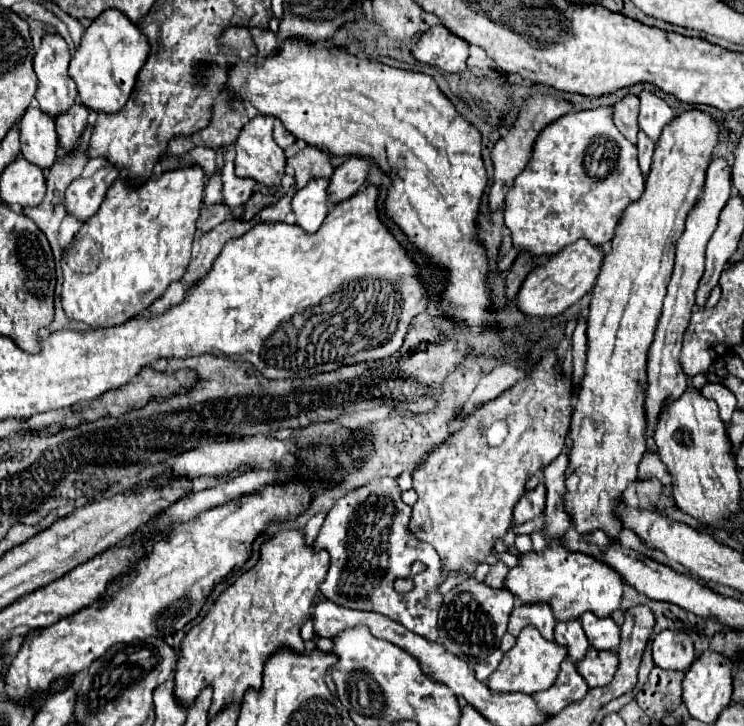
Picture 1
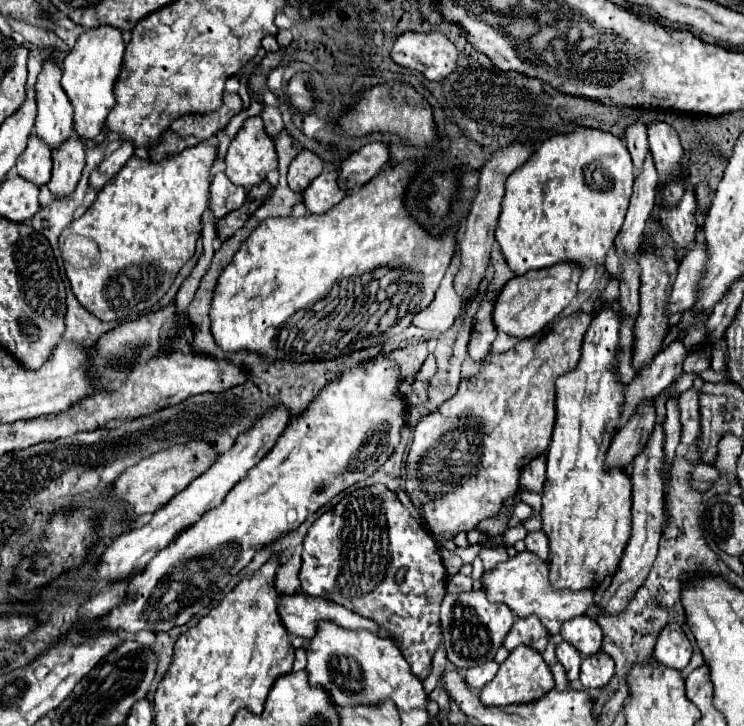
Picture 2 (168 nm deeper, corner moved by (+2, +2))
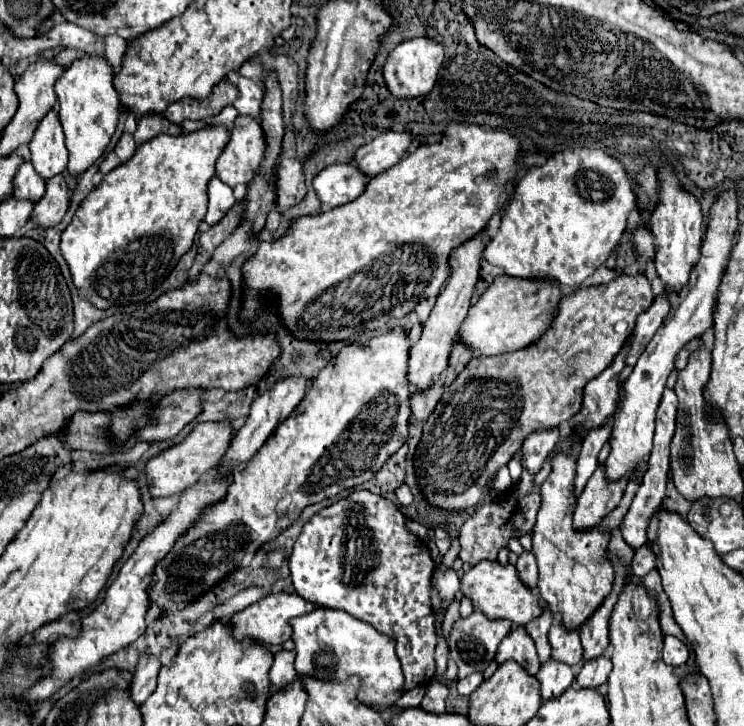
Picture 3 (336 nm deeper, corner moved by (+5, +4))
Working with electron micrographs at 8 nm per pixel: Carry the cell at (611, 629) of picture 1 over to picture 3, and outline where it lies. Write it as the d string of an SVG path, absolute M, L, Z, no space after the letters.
M553 622L549 630L549 642L553 648L553 656L559 662L567 662L569 666L577 666L583 662L583 646L579 638L579 630L567 628L565 624Z

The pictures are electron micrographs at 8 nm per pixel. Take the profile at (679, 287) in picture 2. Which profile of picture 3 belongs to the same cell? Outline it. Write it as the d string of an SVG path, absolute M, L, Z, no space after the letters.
M663 290L659 296L655 296L653 304L641 312L637 316L637 326L635 326L635 332L633 332L633 340L631 340L631 350L625 358L625 362L629 366L635 366L637 358L641 356L641 352L645 350L647 342L655 336L655 332L659 330L659 326L663 324L663 320L667 318L669 310L671 310L671 294L667 294L667 290Z

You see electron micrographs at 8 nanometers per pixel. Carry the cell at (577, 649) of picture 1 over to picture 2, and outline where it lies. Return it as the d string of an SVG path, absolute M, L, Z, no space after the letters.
M562 640L556 646L556 656L558 656L558 662L566 670L566 676L570 680L570 684L576 684L578 682L578 676L580 676L580 660L582 660L580 654L578 654L578 650L572 644L568 644L568 642Z

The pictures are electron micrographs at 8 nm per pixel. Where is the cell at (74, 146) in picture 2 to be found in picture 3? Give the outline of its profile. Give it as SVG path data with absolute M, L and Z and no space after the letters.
M57 174L55 178L47 180L47 192L39 202L35 202L31 218L39 226L55 226L55 222L63 220L67 206L69 206L69 188L65 176Z

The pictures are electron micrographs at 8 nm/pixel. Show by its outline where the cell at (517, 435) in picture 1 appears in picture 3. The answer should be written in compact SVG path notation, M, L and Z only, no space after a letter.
M641 274L617 276L609 284L597 288L579 288L575 294L565 296L559 304L559 312L551 328L531 346L525 346L509 354L473 358L465 366L465 370L457 376L457 380L445 388L443 396L447 398L441 398L435 412L425 420L423 436L415 450L413 468L419 480L421 494L429 502L429 506L447 514L459 514L459 510L463 508L481 504L487 492L491 490L495 472L507 466L507 462L515 456L521 444L523 444L521 448L523 468L529 474L537 474L543 462L547 460L547 456L555 450L555 446L561 440L557 426L565 422L573 422L573 418L581 410L585 384L613 362L617 350L631 336L637 314L647 310L651 302L653 302L653 292L645 276Z

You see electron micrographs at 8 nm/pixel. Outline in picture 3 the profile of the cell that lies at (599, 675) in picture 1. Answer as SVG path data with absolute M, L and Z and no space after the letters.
M597 656L593 660L583 662L575 682L581 688L597 688L597 686L607 682L609 672L611 672L611 660L605 656Z

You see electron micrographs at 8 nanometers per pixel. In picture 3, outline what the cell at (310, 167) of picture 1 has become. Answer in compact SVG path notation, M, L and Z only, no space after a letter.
M281 158L277 168L277 204L281 210L297 204L307 194L303 164L297 158Z

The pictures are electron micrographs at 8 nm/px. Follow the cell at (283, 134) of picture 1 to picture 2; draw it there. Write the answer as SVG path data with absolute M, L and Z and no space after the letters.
M260 100L260 104L262 104L262 120L264 120L264 128L266 128L266 132L268 132L268 136L276 136L280 130L284 130L284 122L282 122L282 116L280 116L280 110L276 108L276 106L270 106L270 104L264 104L262 100Z

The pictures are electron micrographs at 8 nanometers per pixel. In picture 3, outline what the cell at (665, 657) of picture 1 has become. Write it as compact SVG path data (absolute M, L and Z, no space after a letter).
M665 636L665 648L663 648L663 660L671 666L681 666L689 658L689 648L675 636Z

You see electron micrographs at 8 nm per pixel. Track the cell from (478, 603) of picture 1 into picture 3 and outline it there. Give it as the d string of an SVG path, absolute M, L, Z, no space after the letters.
M475 610L467 618L457 618L457 622L453 624L453 628L449 632L449 650L451 650L453 662L459 668L459 678L465 678L465 676L473 674L475 670L483 672L489 666L489 662L493 660L499 642L507 636L509 630L511 630L511 622L491 620L481 610Z

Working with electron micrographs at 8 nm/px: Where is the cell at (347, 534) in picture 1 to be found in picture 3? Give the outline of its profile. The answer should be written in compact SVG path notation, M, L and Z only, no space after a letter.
M355 490L315 514L297 538L289 570L295 592L323 608L339 608L397 642L405 686L427 686L435 678L435 616L429 600L433 574L429 546L407 528L401 510L385 496Z

